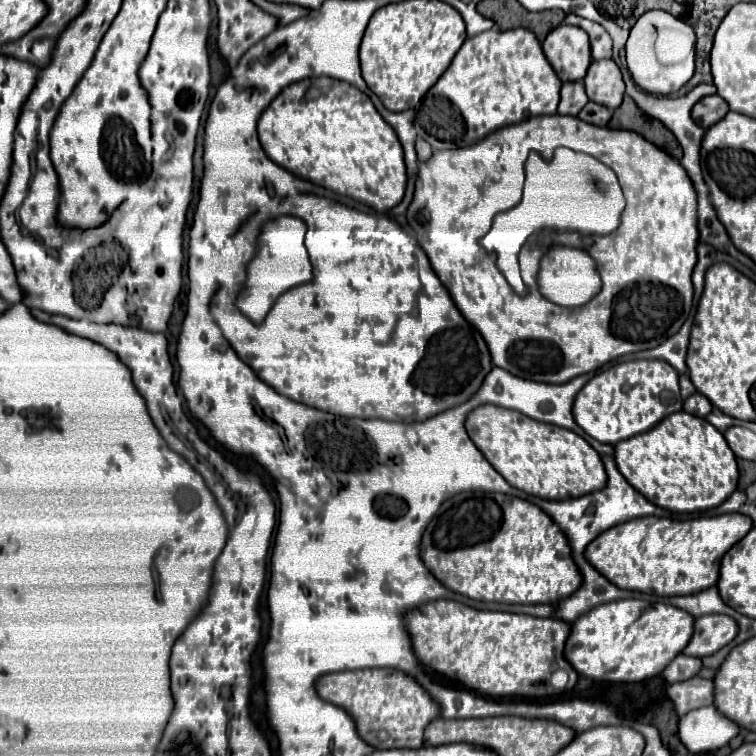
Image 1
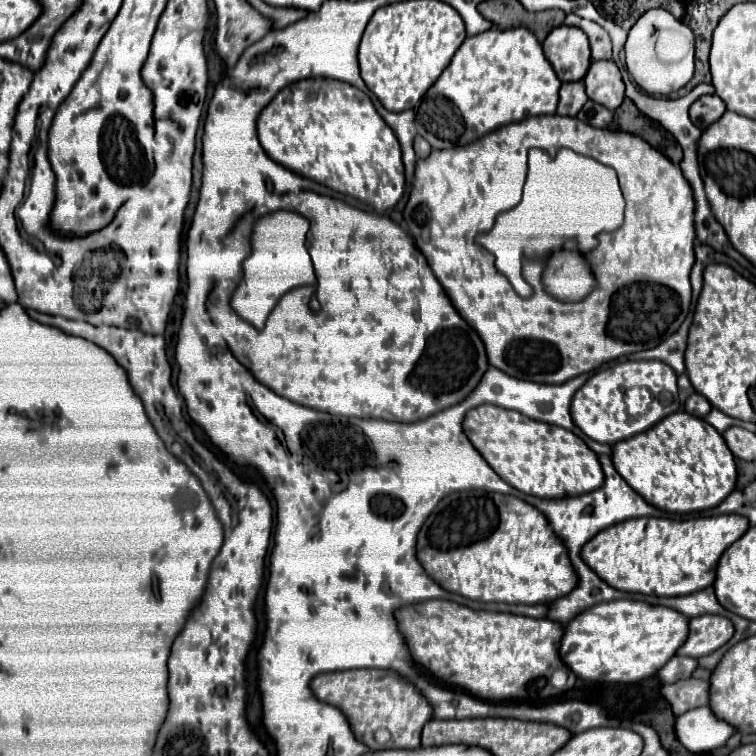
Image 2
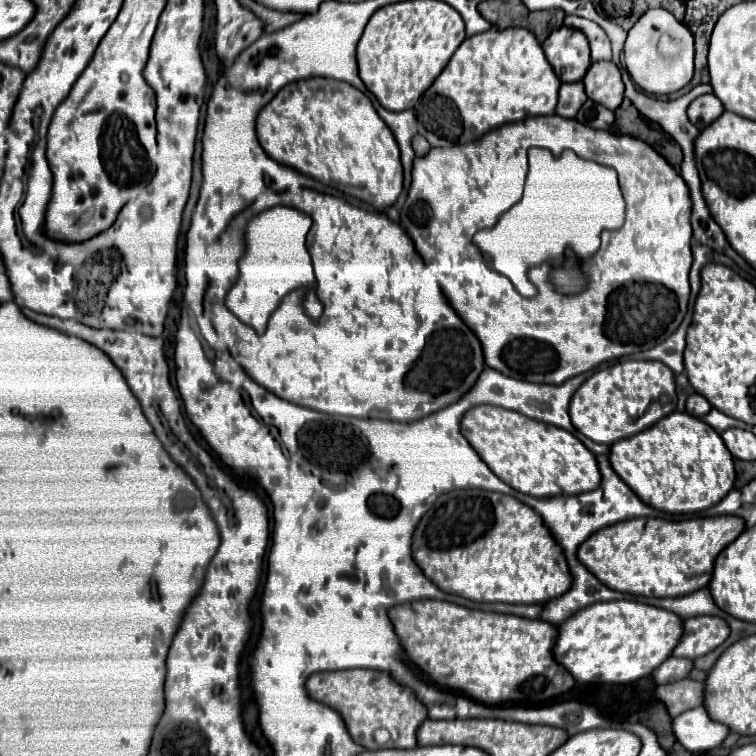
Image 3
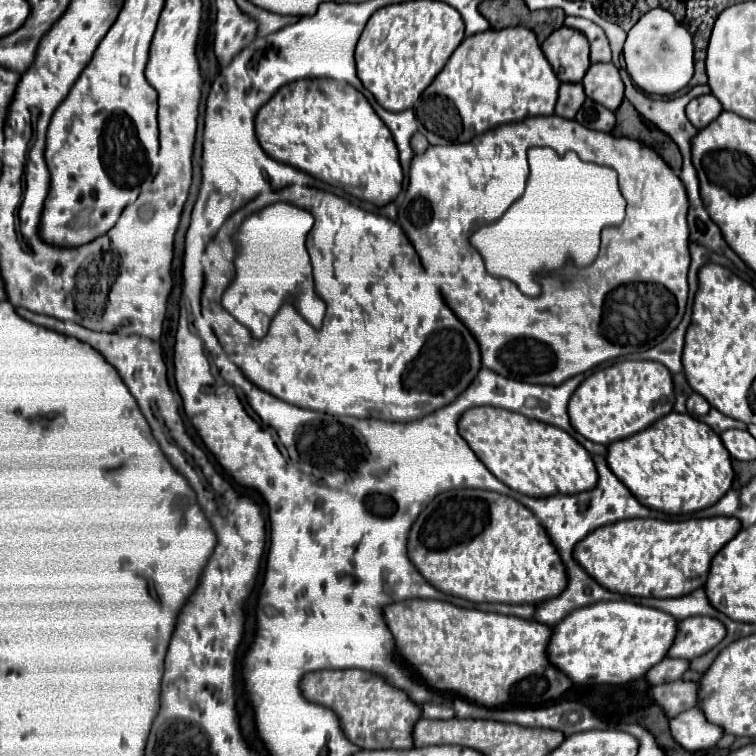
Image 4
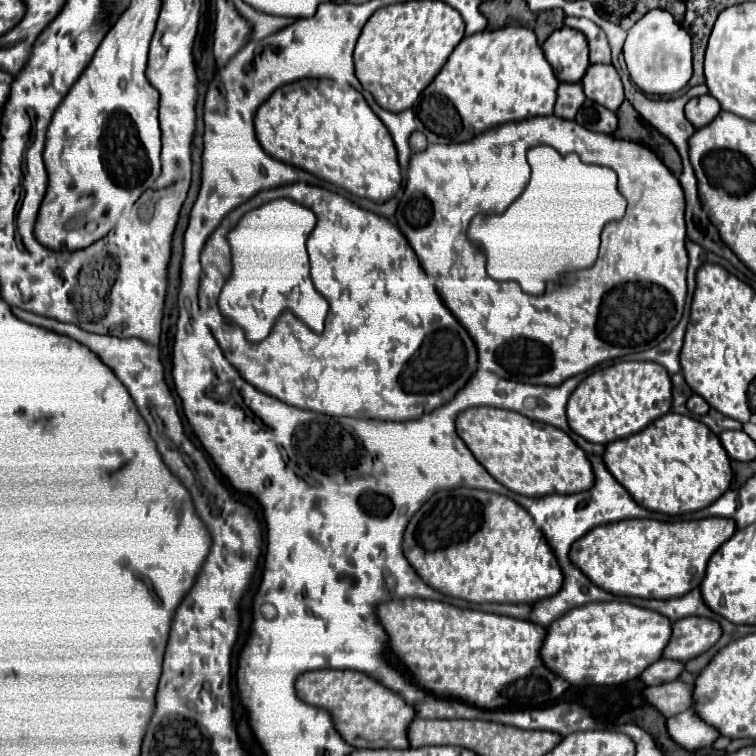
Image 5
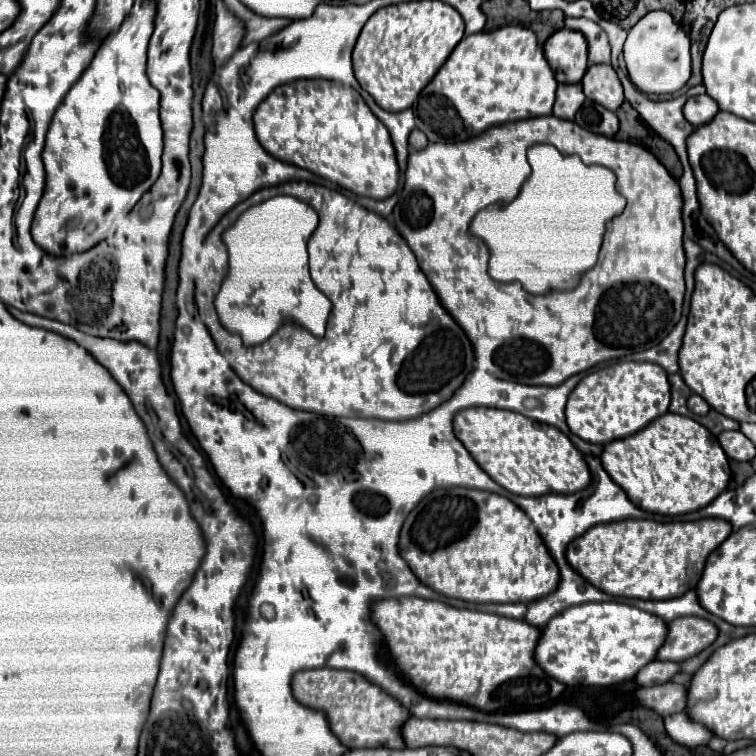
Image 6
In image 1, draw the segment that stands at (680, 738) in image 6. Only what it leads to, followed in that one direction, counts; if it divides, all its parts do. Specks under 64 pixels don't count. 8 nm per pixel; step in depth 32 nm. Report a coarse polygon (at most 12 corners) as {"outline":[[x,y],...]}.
{"outline":[[716,708],[684,714],[678,736],[690,752],[716,750],[740,728]]}

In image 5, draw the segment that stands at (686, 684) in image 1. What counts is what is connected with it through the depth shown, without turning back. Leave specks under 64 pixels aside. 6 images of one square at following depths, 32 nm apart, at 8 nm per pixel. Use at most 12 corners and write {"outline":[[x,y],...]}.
{"outline":[[666,682],[642,696],[664,716],[692,706],[692,686]]}

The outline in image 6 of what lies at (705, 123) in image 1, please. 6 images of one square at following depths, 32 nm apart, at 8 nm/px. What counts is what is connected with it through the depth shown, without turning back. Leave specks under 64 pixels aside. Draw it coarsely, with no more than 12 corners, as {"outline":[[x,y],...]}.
{"outline":[[708,96],[684,104],[686,120],[698,128],[716,116],[718,106]]}

